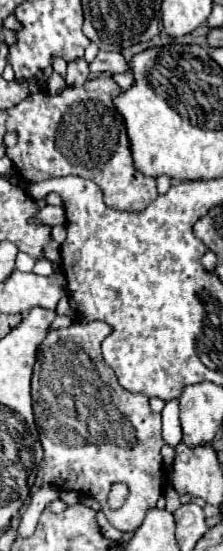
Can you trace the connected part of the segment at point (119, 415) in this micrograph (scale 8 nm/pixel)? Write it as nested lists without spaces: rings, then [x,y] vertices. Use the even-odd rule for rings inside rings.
[[[105,321],[51,329],[39,347],[31,395],[45,451],[41,463],[43,483],[95,497],[111,525],[131,533],[141,527],[145,515],[155,509],[157,499],[163,495],[161,447],[165,441],[161,437],[161,415],[151,411],[149,397],[123,389],[103,361],[101,343],[107,335],[111,335],[111,327]],[[115,483],[129,487],[121,509],[107,507],[107,495]]]

